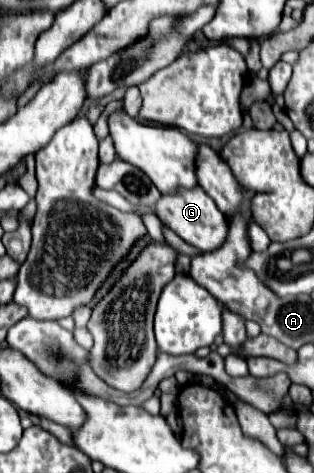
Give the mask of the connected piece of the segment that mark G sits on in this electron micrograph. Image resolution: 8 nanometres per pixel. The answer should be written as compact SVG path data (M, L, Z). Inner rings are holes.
M192 188L190 192L174 192L174 196L160 196L154 212L158 218L174 230L182 240L200 248L202 252L212 252L220 248L228 236L228 220L214 208L214 200L202 192L202 188Z

